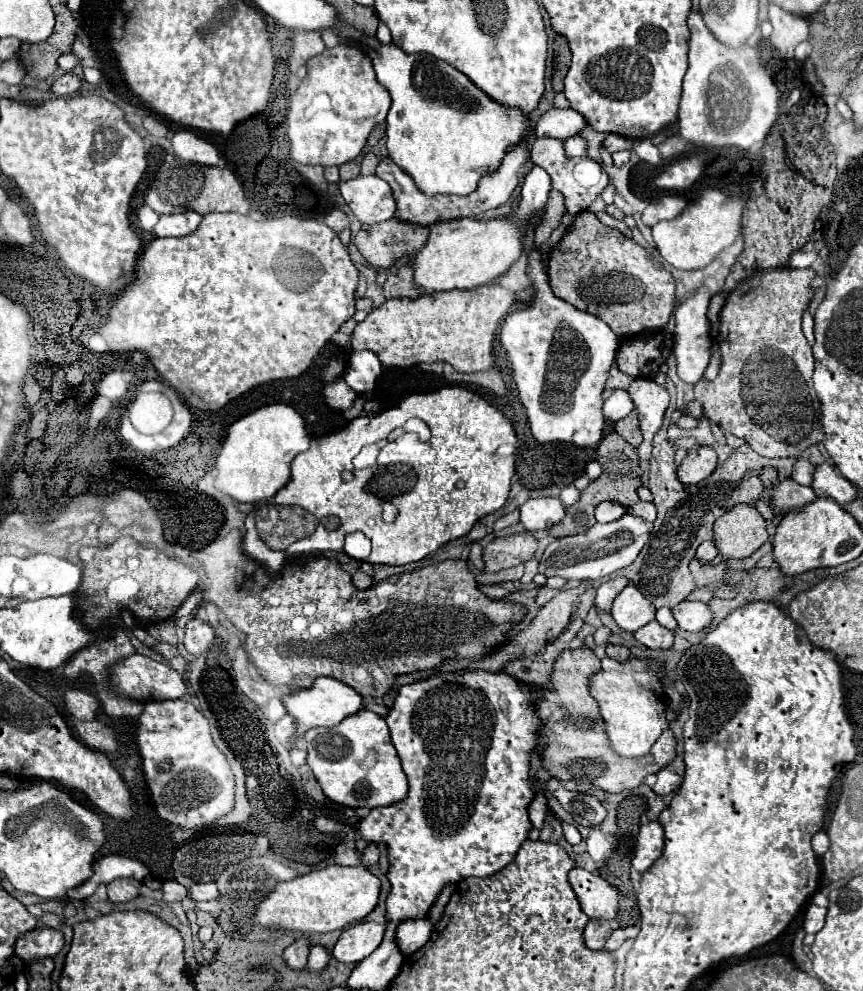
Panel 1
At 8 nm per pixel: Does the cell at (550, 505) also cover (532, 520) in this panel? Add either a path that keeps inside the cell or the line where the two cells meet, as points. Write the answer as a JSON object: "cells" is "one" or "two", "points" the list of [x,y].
{"cells":"one","points":[[543,515]]}

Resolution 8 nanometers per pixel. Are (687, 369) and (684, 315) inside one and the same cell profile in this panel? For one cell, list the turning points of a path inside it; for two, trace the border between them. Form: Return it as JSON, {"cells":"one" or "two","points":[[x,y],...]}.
{"cells":"one","points":[[684,342]]}

